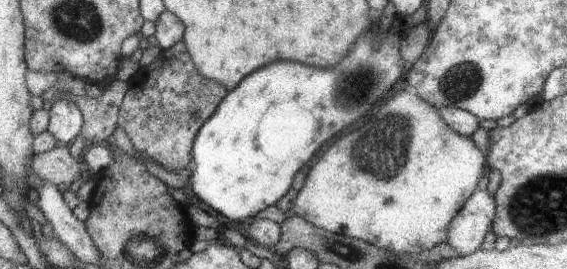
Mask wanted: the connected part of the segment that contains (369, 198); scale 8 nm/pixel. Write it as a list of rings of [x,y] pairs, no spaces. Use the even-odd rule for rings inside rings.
[[[406,88],[403,91],[393,92],[387,99],[379,103],[373,112],[367,114],[365,122],[351,130],[349,134],[337,138],[323,154],[321,158],[314,162],[305,176],[304,184],[298,191],[289,214],[295,214],[307,219],[312,225],[325,229],[326,231],[343,235],[352,239],[361,239],[380,249],[387,249],[394,253],[419,253],[430,249],[446,240],[448,224],[451,219],[459,212],[465,201],[475,192],[475,184],[483,172],[485,158],[479,152],[479,148],[469,140],[468,136],[463,136],[453,132],[441,117],[435,112],[426,100],[419,98],[412,90]]]

